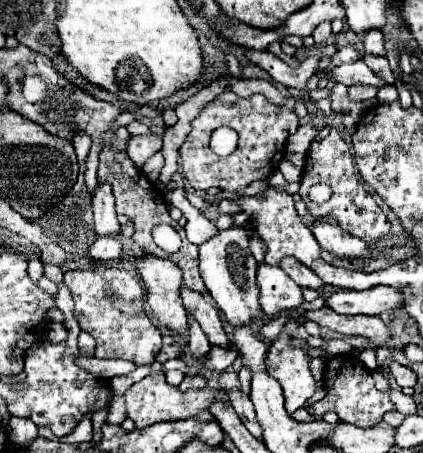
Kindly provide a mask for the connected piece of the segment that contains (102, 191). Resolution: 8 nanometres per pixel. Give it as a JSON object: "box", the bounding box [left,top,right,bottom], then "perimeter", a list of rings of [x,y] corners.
{"box":[92,184,120,236],"perimeter":[[[98,184],[92,194],[92,210],[94,210],[94,232],[98,236],[110,236],[118,232],[120,224],[116,220],[114,196],[110,184]]]}

